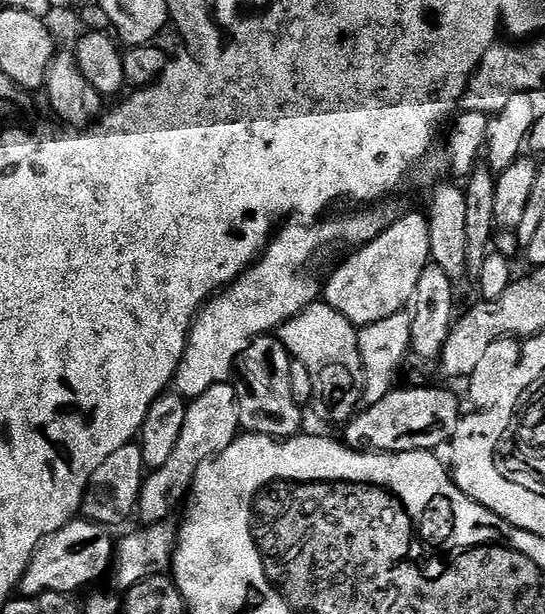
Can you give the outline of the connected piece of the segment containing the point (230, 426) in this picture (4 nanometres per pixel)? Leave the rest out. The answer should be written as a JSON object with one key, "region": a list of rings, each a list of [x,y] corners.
{"region":[[[227,381],[220,385],[212,385],[212,389],[200,393],[200,397],[189,400],[186,416],[184,417],[184,429],[180,429],[180,441],[176,441],[176,449],[172,449],[172,457],[160,469],[150,471],[142,480],[142,495],[138,499],[137,518],[142,518],[143,524],[162,523],[171,518],[174,510],[183,506],[184,500],[189,496],[190,487],[194,484],[196,473],[200,465],[204,465],[213,455],[219,455],[239,434],[240,409],[238,408],[238,389],[233,382]]]}

